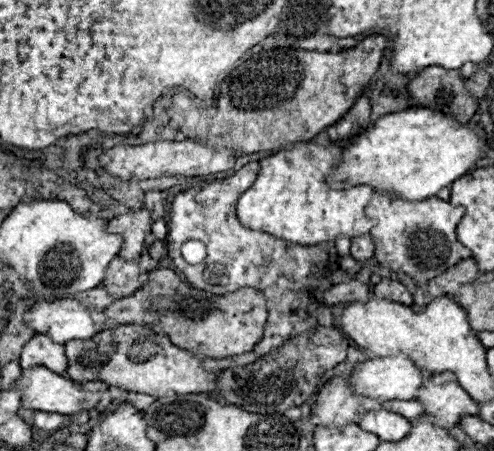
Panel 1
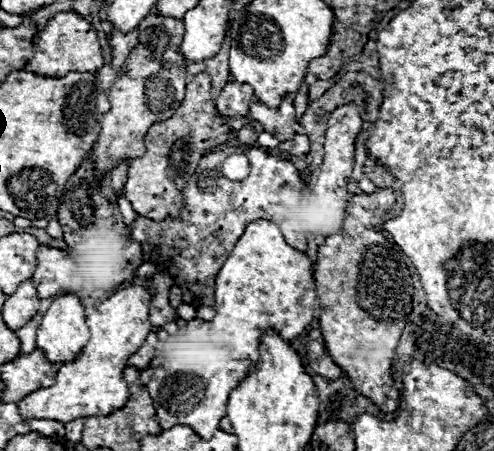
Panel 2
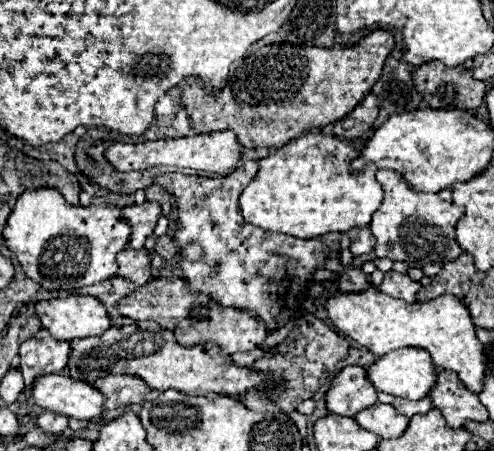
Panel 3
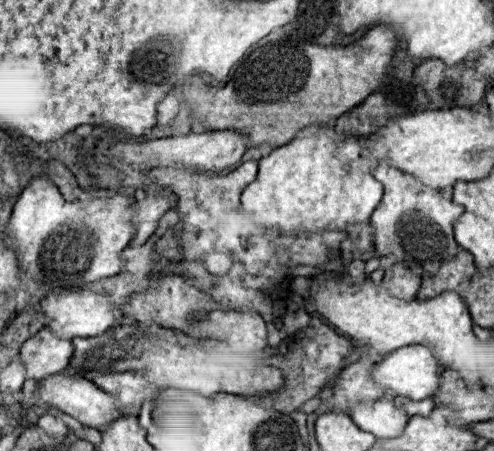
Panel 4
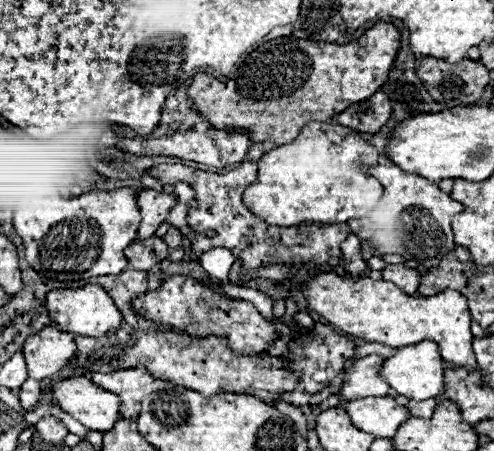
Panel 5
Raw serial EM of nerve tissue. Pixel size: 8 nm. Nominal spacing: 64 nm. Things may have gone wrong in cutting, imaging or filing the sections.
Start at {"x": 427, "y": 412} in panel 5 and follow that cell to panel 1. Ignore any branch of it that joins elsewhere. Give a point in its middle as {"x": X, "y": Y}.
{"x": 409, "y": 410}

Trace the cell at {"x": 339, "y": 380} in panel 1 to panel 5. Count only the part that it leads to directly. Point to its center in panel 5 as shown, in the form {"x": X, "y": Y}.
{"x": 362, "y": 381}

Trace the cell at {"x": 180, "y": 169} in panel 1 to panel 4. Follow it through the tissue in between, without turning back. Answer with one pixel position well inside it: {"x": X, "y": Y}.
{"x": 216, "y": 150}

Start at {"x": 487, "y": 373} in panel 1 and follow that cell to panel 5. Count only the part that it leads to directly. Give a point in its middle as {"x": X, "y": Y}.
{"x": 375, "y": 311}

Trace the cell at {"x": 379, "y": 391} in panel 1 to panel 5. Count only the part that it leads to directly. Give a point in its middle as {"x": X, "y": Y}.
{"x": 417, "y": 371}

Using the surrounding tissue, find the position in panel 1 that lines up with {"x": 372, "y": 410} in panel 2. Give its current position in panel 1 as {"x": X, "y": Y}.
{"x": 392, "y": 56}

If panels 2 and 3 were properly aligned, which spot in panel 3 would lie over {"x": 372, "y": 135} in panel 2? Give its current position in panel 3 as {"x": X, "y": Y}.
{"x": 127, "y": 129}

